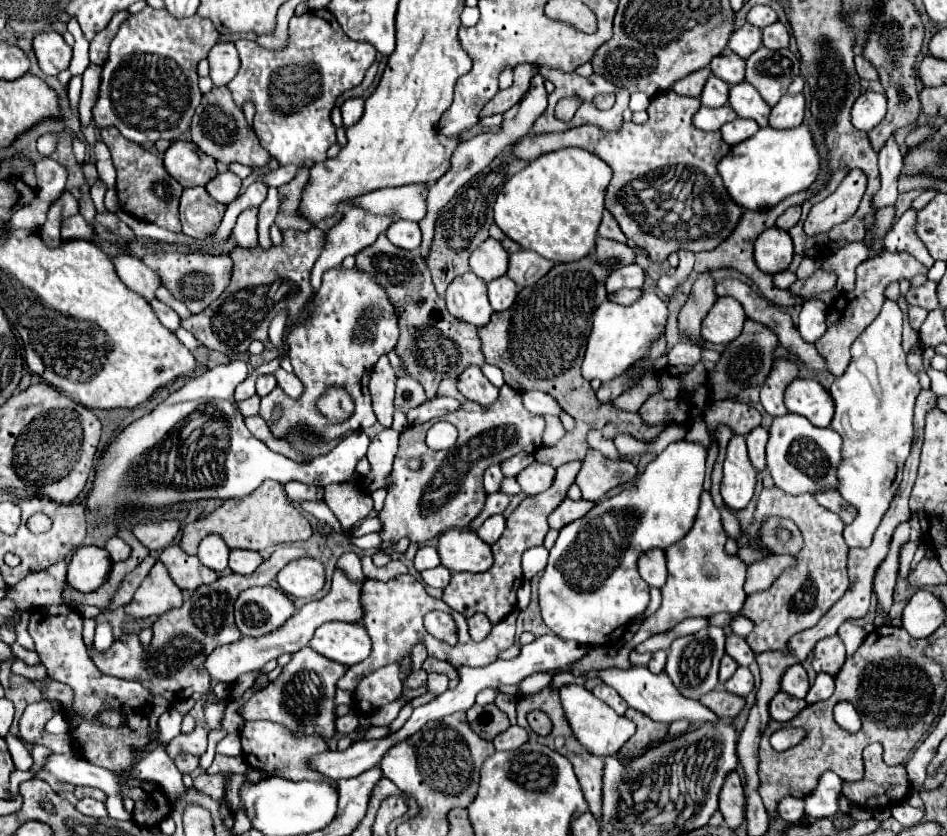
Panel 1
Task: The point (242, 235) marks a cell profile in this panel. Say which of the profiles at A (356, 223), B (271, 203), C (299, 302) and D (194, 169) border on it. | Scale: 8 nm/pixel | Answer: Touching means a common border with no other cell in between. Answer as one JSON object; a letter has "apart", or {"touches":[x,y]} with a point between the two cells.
{"A":"apart","B":{"touches":[257,225]},"C":{"touches":[247,247]},"D":"apart"}

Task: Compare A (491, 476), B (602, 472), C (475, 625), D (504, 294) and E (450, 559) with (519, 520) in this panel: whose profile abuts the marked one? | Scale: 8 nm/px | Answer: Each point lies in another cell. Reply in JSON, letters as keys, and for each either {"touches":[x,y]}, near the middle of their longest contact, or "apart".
{"A":"apart","B":{"touches":[578,471]},"C":{"touches":[482,614]},"D":"apart","E":{"touches":[479,572]}}

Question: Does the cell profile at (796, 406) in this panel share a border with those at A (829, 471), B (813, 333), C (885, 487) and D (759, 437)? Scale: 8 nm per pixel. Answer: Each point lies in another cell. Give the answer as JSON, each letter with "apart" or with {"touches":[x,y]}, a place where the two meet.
{"A":{"touches":[808,420]},"B":"apart","C":{"touches":[834,407]},"D":"apart"}

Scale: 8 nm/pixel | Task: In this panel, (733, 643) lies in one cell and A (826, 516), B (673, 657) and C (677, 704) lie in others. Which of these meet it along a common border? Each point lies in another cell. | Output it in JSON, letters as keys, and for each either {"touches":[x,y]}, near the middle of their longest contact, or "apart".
{"A":{"touches":[750,647]},"B":{"touches":[724,642]},"C":"apart"}

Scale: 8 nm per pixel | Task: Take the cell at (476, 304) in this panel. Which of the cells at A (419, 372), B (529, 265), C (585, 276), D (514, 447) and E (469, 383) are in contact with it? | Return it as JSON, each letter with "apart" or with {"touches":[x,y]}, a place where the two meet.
{"A":{"touches":[455,316]},"B":"apart","C":{"touches":[487,323]},"D":"apart","E":"apart"}

